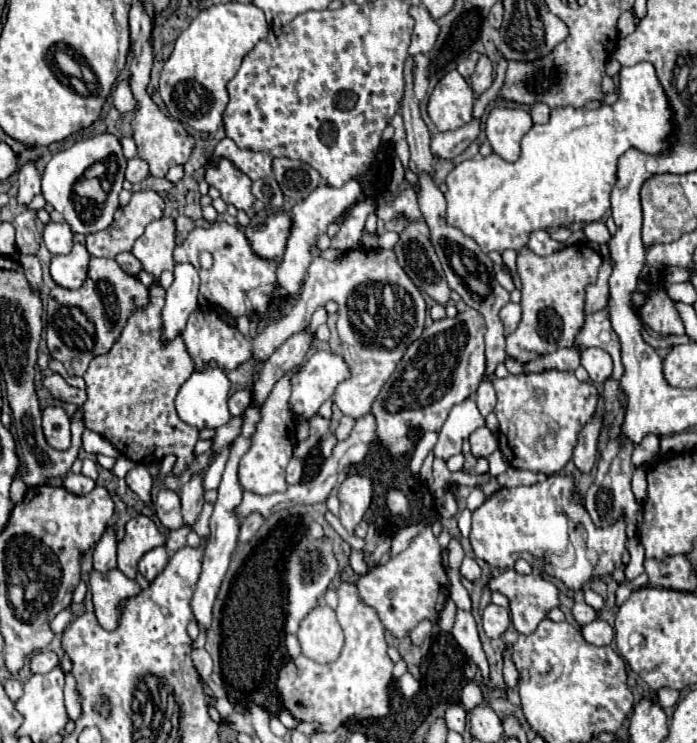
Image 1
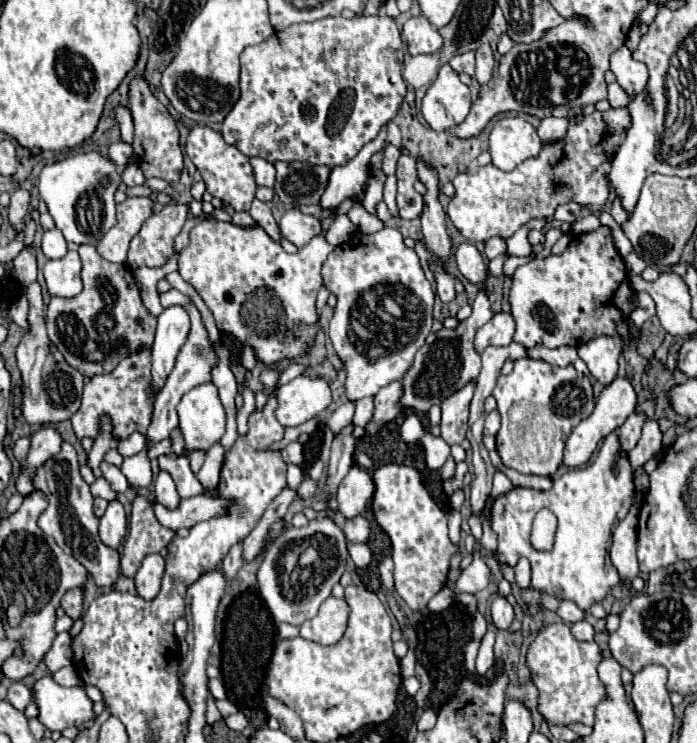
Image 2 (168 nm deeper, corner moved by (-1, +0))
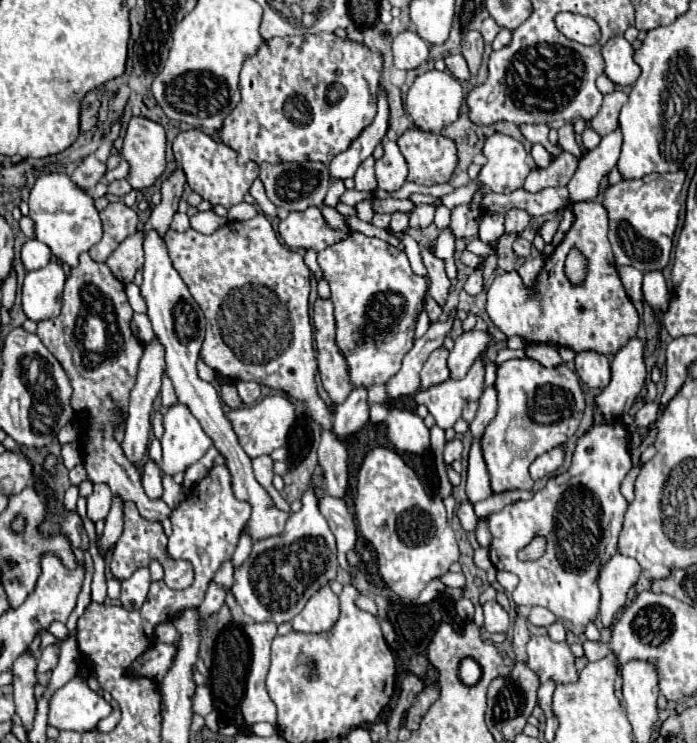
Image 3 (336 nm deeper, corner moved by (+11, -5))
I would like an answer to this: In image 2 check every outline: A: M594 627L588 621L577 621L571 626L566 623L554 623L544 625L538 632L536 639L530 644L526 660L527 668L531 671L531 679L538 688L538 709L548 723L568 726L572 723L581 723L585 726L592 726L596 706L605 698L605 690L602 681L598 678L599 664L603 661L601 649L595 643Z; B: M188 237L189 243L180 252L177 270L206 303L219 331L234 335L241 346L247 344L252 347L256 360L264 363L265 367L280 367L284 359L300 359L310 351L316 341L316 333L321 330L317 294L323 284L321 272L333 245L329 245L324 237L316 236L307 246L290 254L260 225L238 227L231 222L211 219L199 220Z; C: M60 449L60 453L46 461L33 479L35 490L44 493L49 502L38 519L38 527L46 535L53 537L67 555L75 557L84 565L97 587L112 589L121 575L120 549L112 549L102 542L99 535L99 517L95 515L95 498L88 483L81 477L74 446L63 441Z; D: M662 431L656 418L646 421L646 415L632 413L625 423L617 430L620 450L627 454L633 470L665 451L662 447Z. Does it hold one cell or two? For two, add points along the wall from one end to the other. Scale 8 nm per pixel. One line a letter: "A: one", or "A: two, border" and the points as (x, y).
A: two, border (570, 626), (569, 631), (578, 640), (592, 641)
B: one
C: one
D: two, border (646, 421), (641, 428), (639, 439), (627, 454)

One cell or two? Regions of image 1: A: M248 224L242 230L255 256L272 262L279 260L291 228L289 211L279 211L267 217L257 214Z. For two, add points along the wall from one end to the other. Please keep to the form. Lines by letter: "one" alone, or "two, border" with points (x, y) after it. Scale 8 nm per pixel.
A: one

